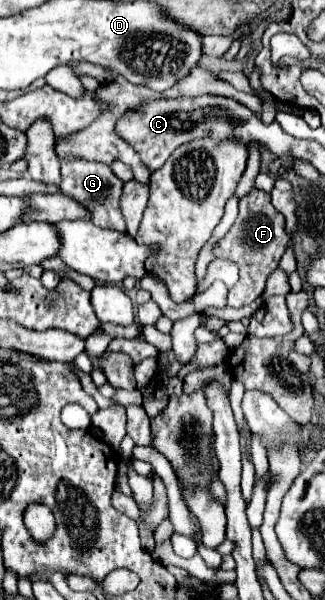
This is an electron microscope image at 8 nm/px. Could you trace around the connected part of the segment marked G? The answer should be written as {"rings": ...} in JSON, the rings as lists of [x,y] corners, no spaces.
{"rings":[[[73,160],[73,162],[61,162],[61,190],[63,194],[77,198],[77,202],[85,204],[87,210],[93,214],[93,222],[101,228],[113,228],[113,230],[125,230],[125,220],[119,210],[119,198],[123,190],[123,182],[111,172],[111,168],[103,162],[89,162],[89,160]]]}

